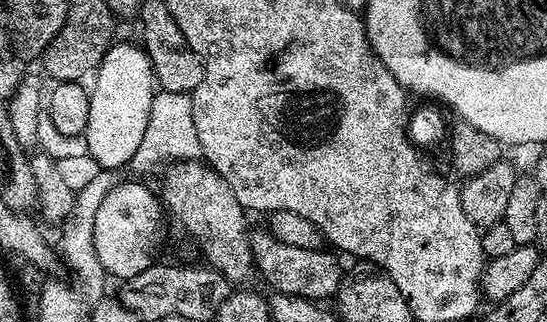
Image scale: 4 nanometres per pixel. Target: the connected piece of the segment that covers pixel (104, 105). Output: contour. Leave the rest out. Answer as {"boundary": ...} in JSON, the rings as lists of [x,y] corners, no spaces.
{"boundary":[[[120,41],[109,46],[95,70],[93,85],[91,84],[89,89],[87,127],[83,134],[83,142],[85,141],[86,147],[89,148],[86,149],[88,156],[93,157],[95,163],[99,163],[105,171],[121,171],[121,168],[124,170],[135,151],[139,151],[139,143],[143,143],[143,131],[147,131],[147,119],[151,115],[155,92],[153,68],[144,48],[140,44],[128,45],[127,42]]]}

